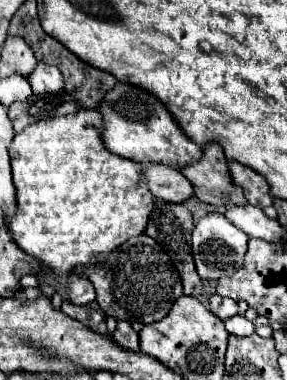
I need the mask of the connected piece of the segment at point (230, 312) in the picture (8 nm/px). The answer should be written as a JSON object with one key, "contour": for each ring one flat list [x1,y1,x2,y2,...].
{"contour":[[214,294,214,296,210,296,210,310,212,310,220,320,226,320,226,318,238,314,238,304,236,304,232,298,222,298,222,296]]}

